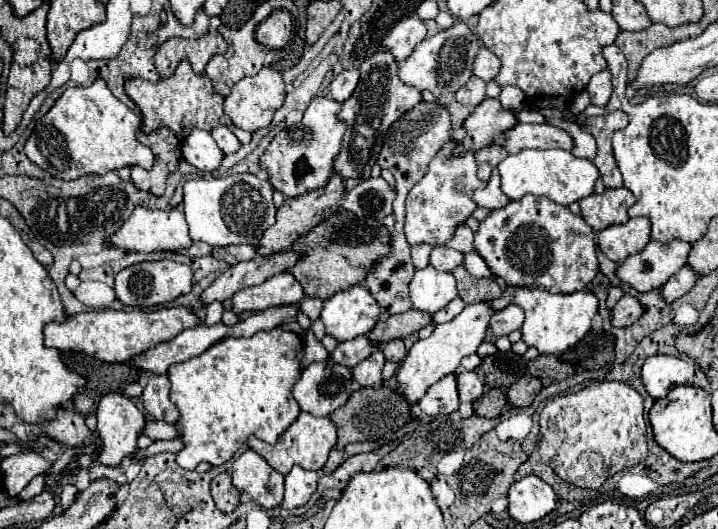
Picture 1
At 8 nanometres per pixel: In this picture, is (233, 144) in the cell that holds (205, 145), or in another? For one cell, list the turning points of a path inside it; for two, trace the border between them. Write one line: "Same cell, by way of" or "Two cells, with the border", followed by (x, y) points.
Two cells, with the border (210, 132), (213, 135), (213, 138), (215, 139), (217, 146), (219, 146), (219, 148), (221, 148), (221, 150), (224, 152), (224, 155)

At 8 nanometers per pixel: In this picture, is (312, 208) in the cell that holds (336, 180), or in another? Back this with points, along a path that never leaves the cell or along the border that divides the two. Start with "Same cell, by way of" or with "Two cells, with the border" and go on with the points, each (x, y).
Same cell, by way of (328, 193)

